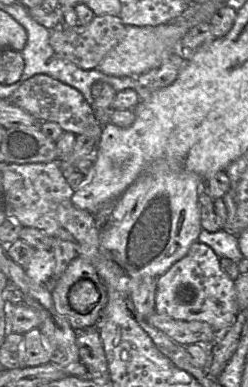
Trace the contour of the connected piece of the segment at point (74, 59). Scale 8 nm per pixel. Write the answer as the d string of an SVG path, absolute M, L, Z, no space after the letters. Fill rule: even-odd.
M94 16L86 25L77 25L70 29L57 27L50 31L49 42L57 56L84 70L96 69L105 56L123 39L127 26L119 16Z

